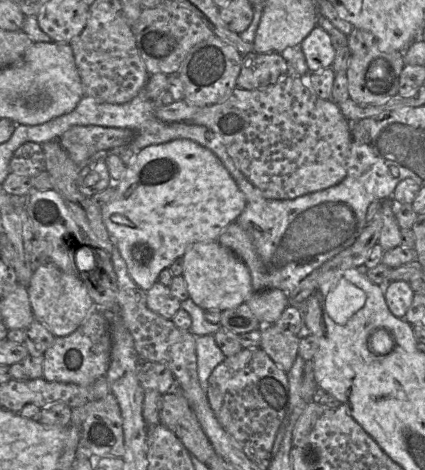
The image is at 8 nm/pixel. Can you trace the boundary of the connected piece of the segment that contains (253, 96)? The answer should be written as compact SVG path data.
M289 73L276 84L265 88L245 90L236 87L225 101L205 106L191 120L183 122L191 122L196 125L205 126L216 134L219 134L222 137L229 155L239 170L261 191L264 197L269 199L294 199L309 193L318 192L339 184L347 174L347 159L351 145L350 122L343 116L337 103L332 99L324 100L318 97L307 83L305 77L300 77L293 73Z

